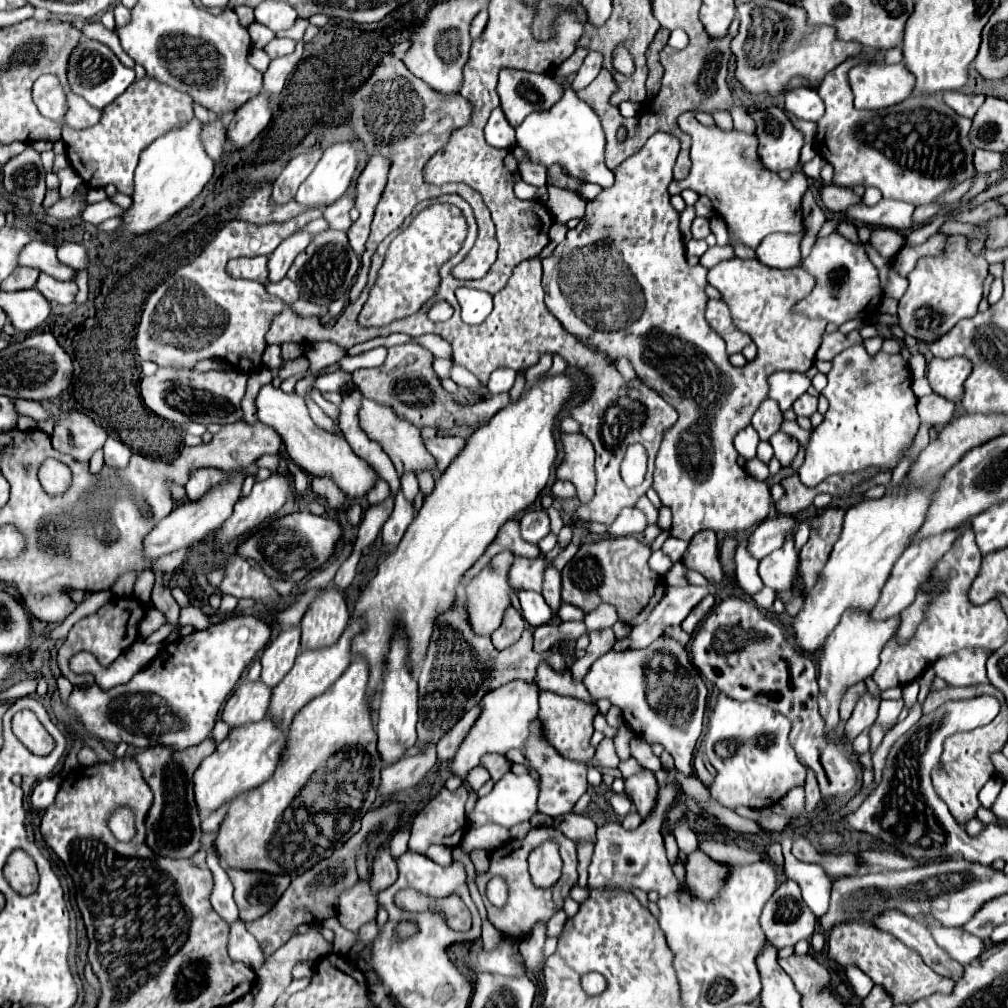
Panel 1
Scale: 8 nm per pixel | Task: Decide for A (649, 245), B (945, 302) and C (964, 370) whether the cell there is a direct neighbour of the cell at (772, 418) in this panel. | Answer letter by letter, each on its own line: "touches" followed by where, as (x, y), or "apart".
A: touches (756, 409)
B: apart
C: apart

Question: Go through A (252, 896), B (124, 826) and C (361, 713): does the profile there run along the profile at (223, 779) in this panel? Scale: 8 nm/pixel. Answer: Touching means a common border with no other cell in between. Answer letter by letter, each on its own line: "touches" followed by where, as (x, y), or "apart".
A: apart
B: apart
C: touches (267, 777)

